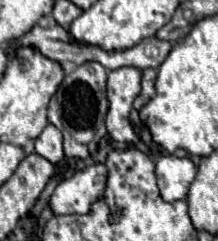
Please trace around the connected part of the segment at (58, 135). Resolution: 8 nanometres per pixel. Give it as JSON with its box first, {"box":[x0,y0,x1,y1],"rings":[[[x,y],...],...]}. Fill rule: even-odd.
{"box":[36,124,64,164],"rings":[[[48,124],[42,134],[36,140],[36,152],[46,158],[52,164],[60,164],[64,160],[64,148],[62,148],[62,132]]]}

